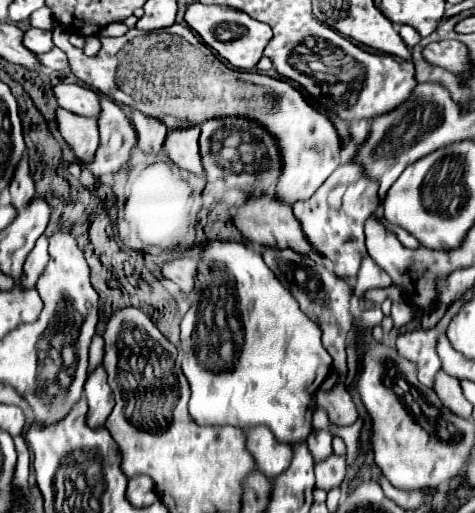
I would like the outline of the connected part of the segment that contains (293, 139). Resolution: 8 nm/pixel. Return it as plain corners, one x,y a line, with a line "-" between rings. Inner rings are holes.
179,23
157,31
131,27
121,37
101,35
99,53
87,57
81,49
69,43
65,29
53,29
53,43
67,53
71,71
77,79
111,97
115,103
157,117
169,129
203,123
207,119
207,103
217,103
213,107
215,117
243,115
259,121
277,137
283,151
283,171
277,181
277,197
287,205
307,201
341,163
339,135
331,121
309,105
301,91
291,87
287,81
261,73
233,71
225,67
207,45
195,41
195,47
191,49
191,37
191,29
-
121,57
131,57
131,63
119,67

